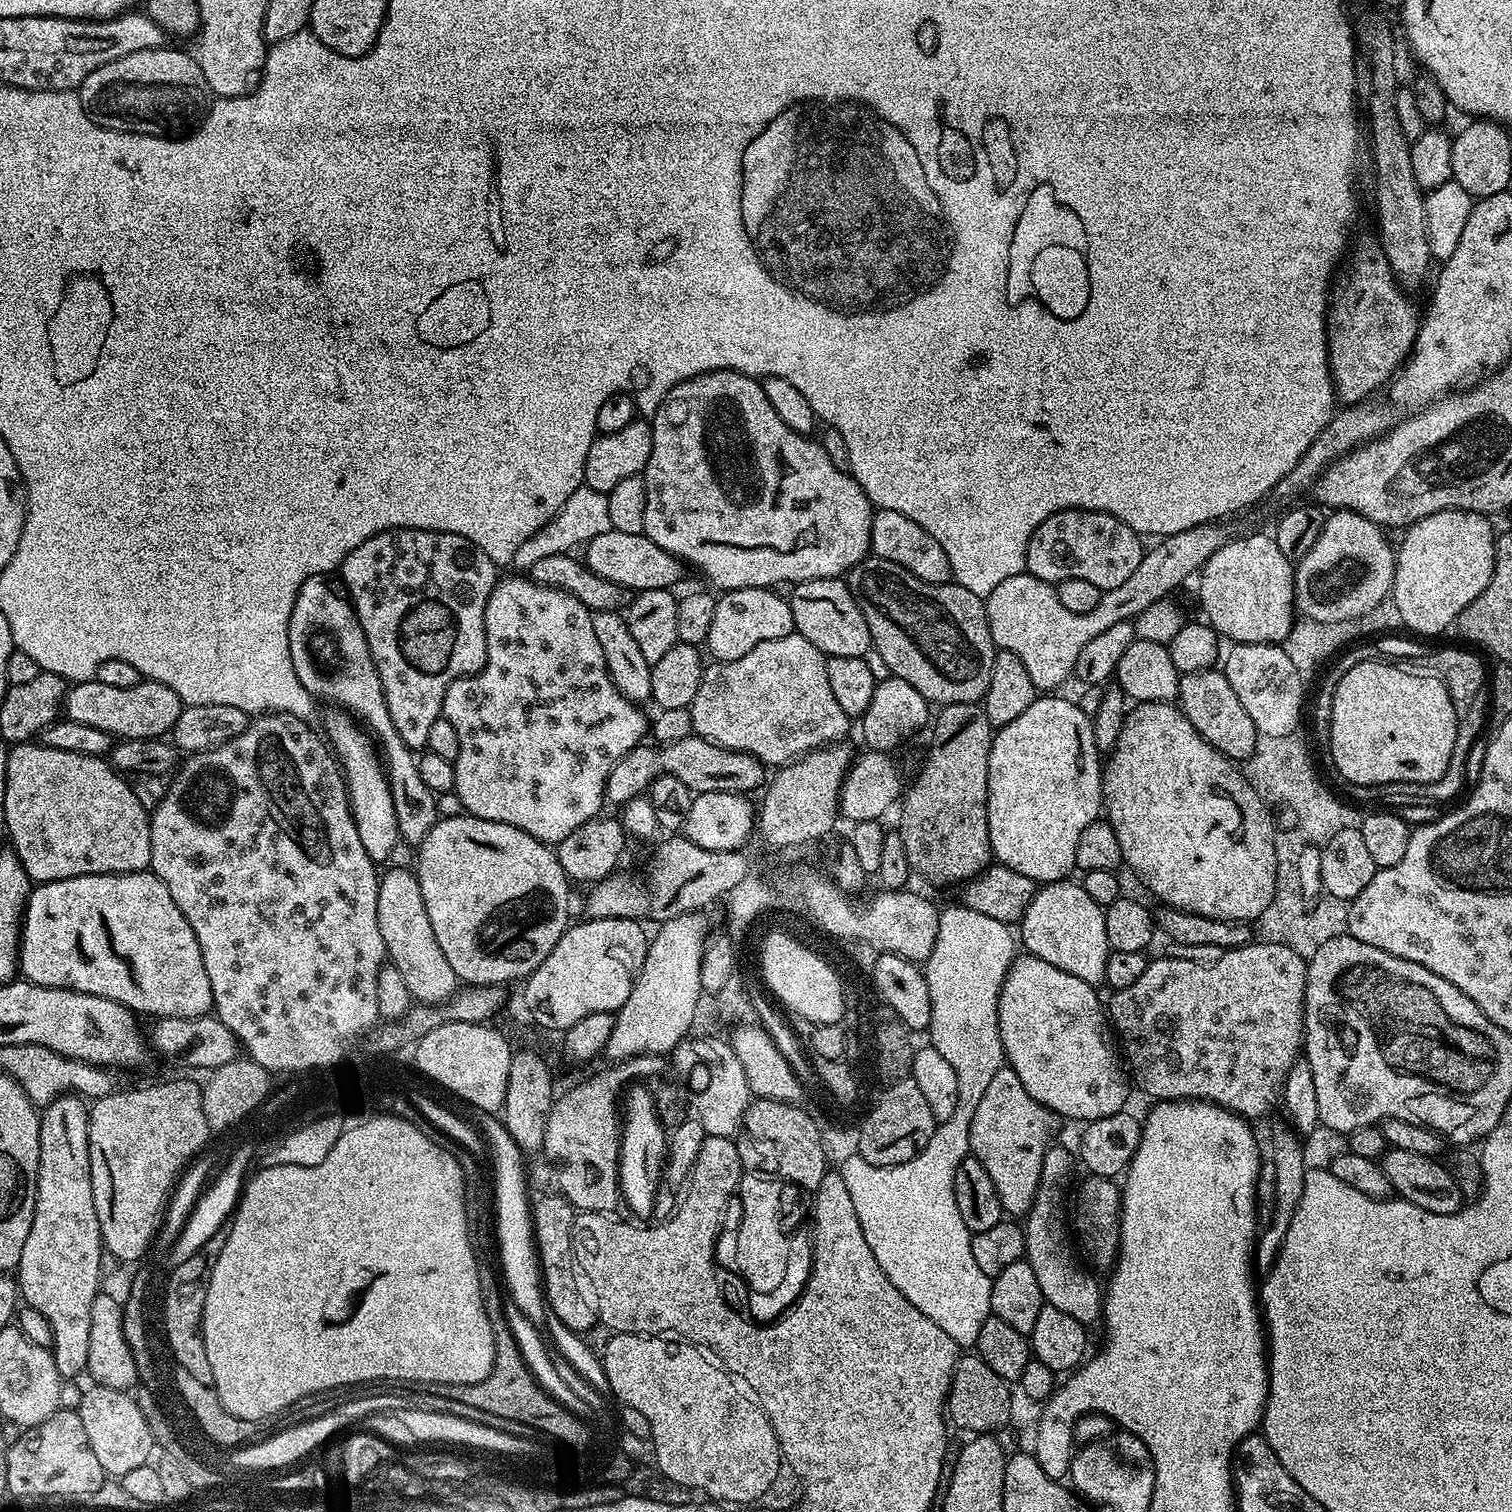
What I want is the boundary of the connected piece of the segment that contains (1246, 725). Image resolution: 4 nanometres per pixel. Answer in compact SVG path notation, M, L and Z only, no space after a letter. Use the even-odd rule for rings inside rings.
M1209 670L1183 673L1180 677L1178 707L1184 713L1185 718L1195 726L1202 739L1208 744L1213 744L1229 760L1233 762L1247 761L1255 750L1258 733L1254 722L1250 718L1250 714L1246 714L1246 710L1242 710L1242 702L1238 702L1238 694L1234 694L1234 689L1230 687L1230 682L1224 677L1223 671Z

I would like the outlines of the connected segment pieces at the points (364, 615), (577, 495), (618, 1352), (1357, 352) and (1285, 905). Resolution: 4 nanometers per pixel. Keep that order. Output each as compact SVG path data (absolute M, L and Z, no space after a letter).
M393 528L390 532L380 532L366 542L362 542L362 546L358 546L358 550L351 552L340 563L338 576L348 590L348 598L358 614L358 622L362 622L362 630L366 634L370 654L374 658L374 666L382 678L382 690L386 694L386 706L390 710L390 718L394 718L394 730L398 730L398 734L402 734L402 742L406 742L406 746L410 749L427 749L430 726L434 726L434 722L441 719L448 687L454 681L461 680L464 676L473 676L475 672L484 669L484 663L486 662L484 615L486 614L486 602L490 598L498 579L498 573L496 572L498 572L498 565L482 550L478 550L478 546L474 546L474 542L470 542L458 534L431 532L421 528Z
M585 484L580 485L570 494L554 519L522 542L512 559L513 567L520 572L529 571L539 559L558 553L571 553L576 550L574 548L579 549L600 534L610 532L612 523L610 509L607 507L608 501L607 493L596 491Z
M617 1332L609 1337L604 1344L604 1352L602 1350L609 1393L616 1395L621 1405L629 1404L634 1406L634 1410L646 1414L652 1431L655 1467L664 1474L668 1472L668 1460L672 1460L672 1464L676 1464L676 1476L680 1476L680 1464L684 1464L684 1460L692 1460L692 1490L705 1492L708 1495L705 1497L728 1506L759 1501L778 1471L782 1449L774 1434L774 1426L761 1412L755 1399L736 1382L732 1382L729 1388L708 1384L708 1372L718 1368L718 1364L699 1344L634 1332Z
M1379 243L1364 244L1356 253L1351 253L1352 261L1348 264L1348 269L1344 272L1344 277L1337 279L1330 288L1330 299L1328 301L1328 368L1332 372L1332 387L1336 389L1336 399L1341 405L1363 404L1373 394L1385 387L1388 381L1392 379L1400 370L1400 365L1407 360L1408 355L1412 352L1412 347L1416 341L1416 335L1420 330L1422 321L1421 309L1416 309L1416 304L1411 300L1409 293L1401 288L1396 282L1396 275L1392 272L1392 268L1388 265L1388 259L1383 250L1380 249Z
M1283 863L1277 867L1275 896L1270 906L1266 906L1254 922L1254 926L1257 937L1263 943L1288 945L1300 957L1308 959L1324 942L1347 931L1348 904L1345 900L1324 894L1316 898L1316 904L1310 906L1309 902L1304 900L1305 895L1288 884L1287 877L1294 875L1295 867L1291 863Z

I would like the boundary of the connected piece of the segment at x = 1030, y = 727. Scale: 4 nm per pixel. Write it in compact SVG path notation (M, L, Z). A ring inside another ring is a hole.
M1052 694L1041 695L1026 711L1018 714L1018 718L1014 718L1014 722L1003 725L993 735L990 766L988 767L988 833L990 834L992 855L1010 870L1018 870L1018 874L1026 874L1026 878L1037 881L1041 885L1055 884L1057 880L1068 880L1071 877L1071 872L1074 872L1076 868L1078 838L1082 838L1082 830L1086 830L1086 826L1101 819L1104 798L1102 756L1096 751L1089 713L1084 713L1078 705L1071 704L1068 700L1055 700L1054 697L1055 695Z

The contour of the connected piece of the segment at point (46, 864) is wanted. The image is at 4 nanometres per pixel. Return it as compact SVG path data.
M39 742L11 745L6 762L6 798L2 802L2 808L4 808L4 824L8 827L9 838L12 839L11 851L16 853L16 857L22 862L26 874L34 882L49 884L51 880L65 880L75 876L110 876L126 872L143 872L152 863L152 855L150 854L150 826L152 821L149 809L144 808L142 802L138 802L131 783L121 773L117 772L107 759L99 756L74 754L70 750L54 750Z

